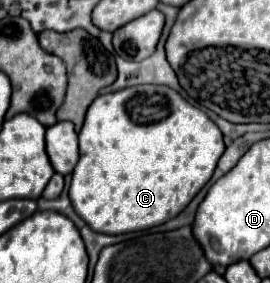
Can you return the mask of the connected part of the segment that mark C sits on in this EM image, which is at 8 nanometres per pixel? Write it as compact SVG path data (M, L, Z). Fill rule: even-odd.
M138 84L138 86L130 86L118 92L110 92L110 94L100 94L88 108L86 118L84 118L84 126L78 134L80 138L80 160L74 168L72 174L72 184L70 184L70 200L74 204L74 210L78 212L78 216L94 230L94 232L102 232L102 234L126 234L126 232L138 232L138 230L148 230L154 226L160 226L164 222L168 222L170 218L174 218L176 214L180 214L186 204L198 194L198 190L212 178L214 168L218 158L224 154L224 142L222 142L222 132L220 128L196 106L192 106L190 102L186 102L176 90L172 90L170 86L158 86L158 84Z

